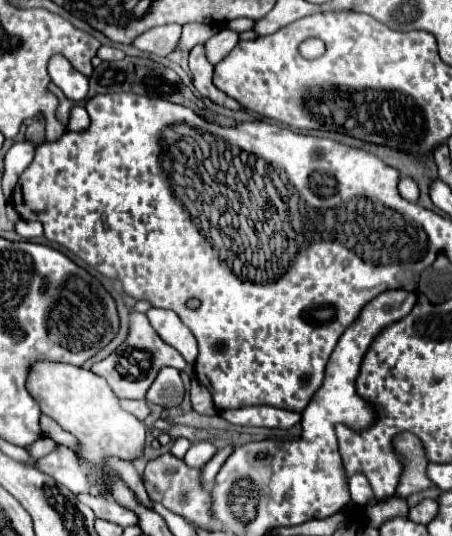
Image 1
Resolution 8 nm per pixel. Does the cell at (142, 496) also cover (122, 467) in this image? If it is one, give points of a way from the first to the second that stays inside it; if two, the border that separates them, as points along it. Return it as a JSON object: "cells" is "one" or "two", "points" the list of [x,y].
{"cells":"one","points":[[132,482]]}

